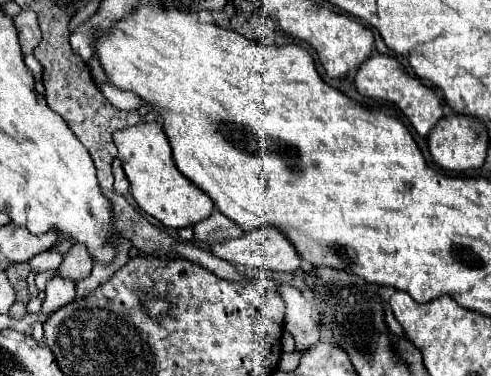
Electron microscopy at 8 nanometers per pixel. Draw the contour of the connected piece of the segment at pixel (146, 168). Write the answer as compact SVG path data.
M143 121L135 127L115 131L113 143L119 151L117 157L123 163L123 171L131 183L131 195L145 213L173 229L191 227L211 215L213 201L177 169L171 157L167 135L157 121Z

